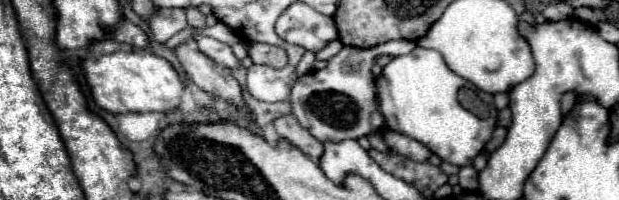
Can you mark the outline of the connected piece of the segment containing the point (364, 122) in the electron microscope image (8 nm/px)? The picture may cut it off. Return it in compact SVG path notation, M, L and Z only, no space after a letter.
M390 40L390 42L384 42L374 48L366 48L366 50L344 46L336 56L332 56L326 62L326 68L310 72L294 84L292 94L290 94L292 114L320 142L342 142L348 138L358 140L362 136L370 136L378 132L382 140L386 142L386 146L394 150L396 154L410 158L410 160L418 160L418 162L428 160L432 152L424 144L420 144L418 140L410 136L404 136L400 132L386 128L384 116L380 112L376 78L372 76L372 66L380 54L400 56L400 54L412 52L414 46L416 44L410 40Z

